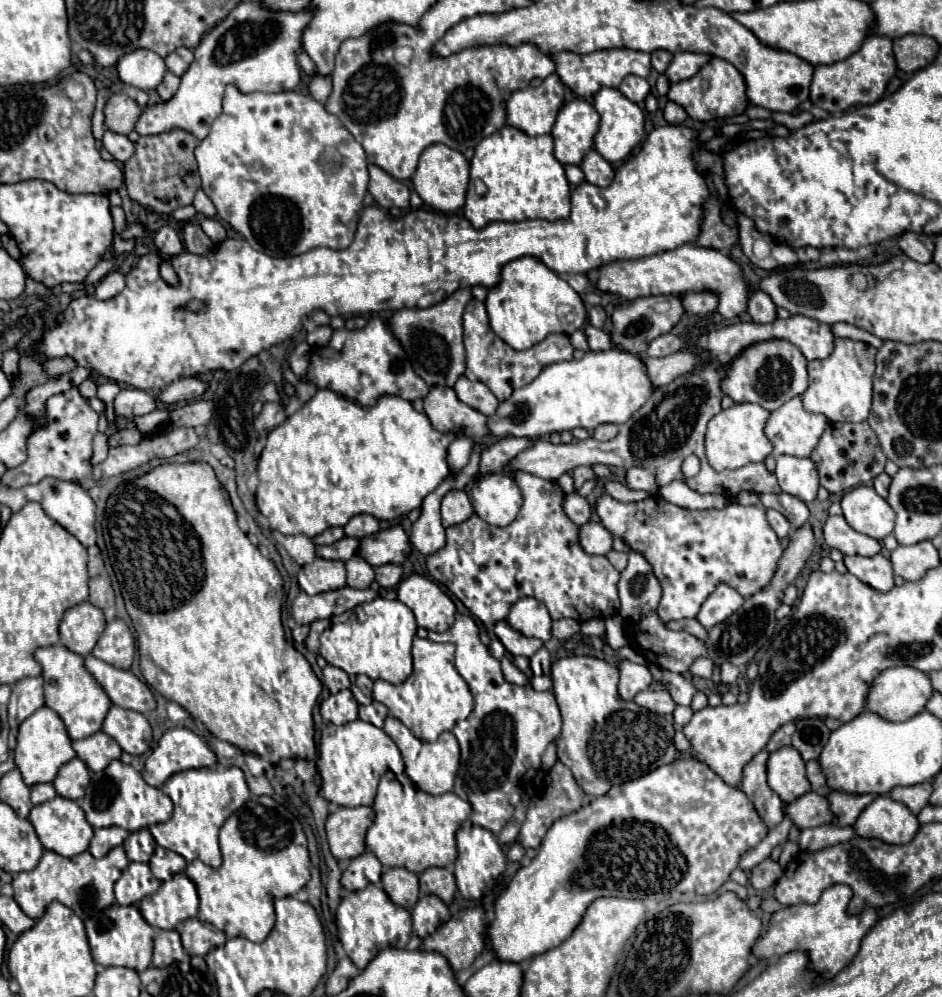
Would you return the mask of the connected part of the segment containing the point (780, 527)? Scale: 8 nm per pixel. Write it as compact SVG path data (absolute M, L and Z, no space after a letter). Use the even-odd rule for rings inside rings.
M767 509L765 513L767 513L767 521L769 521L771 529L777 533L777 537L779 537L779 539L783 539L783 537L789 537L789 535L791 535L791 525L789 525L789 521L787 521L779 511Z

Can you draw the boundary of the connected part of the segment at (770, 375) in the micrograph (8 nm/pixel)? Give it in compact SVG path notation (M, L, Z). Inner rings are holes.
M783 339L759 341L745 347L735 359L725 365L721 391L735 403L757 403L767 411L781 407L785 401L803 395L807 389L807 359L801 351Z

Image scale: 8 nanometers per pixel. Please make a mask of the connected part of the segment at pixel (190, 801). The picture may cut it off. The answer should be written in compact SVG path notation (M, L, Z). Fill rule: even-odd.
M209 767L179 771L163 783L161 791L173 801L173 815L167 823L155 825L161 831L159 837L155 837L155 841L161 847L185 857L187 863L199 859L209 867L219 867L221 865L221 853L217 843L219 827L233 811L237 811L251 797L243 771L239 767L229 767L223 771L215 771Z

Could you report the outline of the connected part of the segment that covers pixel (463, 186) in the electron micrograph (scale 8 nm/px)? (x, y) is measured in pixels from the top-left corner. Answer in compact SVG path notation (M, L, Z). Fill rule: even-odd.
M439 143L423 149L417 171L413 175L413 187L431 209L443 211L443 213L453 213L461 209L465 205L467 185L469 185L469 163L459 151Z

